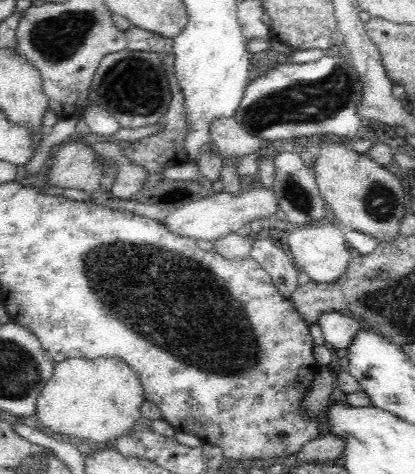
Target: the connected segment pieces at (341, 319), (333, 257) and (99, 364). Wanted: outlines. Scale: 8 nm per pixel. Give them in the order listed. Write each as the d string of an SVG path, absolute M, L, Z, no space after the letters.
M336 311L319 314L317 325L321 328L324 341L331 344L336 351L350 348L360 330L365 329L358 320Z
M312 224L312 226L291 227L286 249L300 272L305 272L314 283L336 282L348 269L350 255L345 236L339 225Z
M66 358L62 362L55 362L50 380L46 382L46 386L36 399L34 415L40 426L63 434L65 438L72 438L72 440L81 438L84 442L91 444L97 442L104 445L122 434L129 434L131 429L142 426L140 409L144 402L143 386L140 384L140 379L133 368L120 358Z

